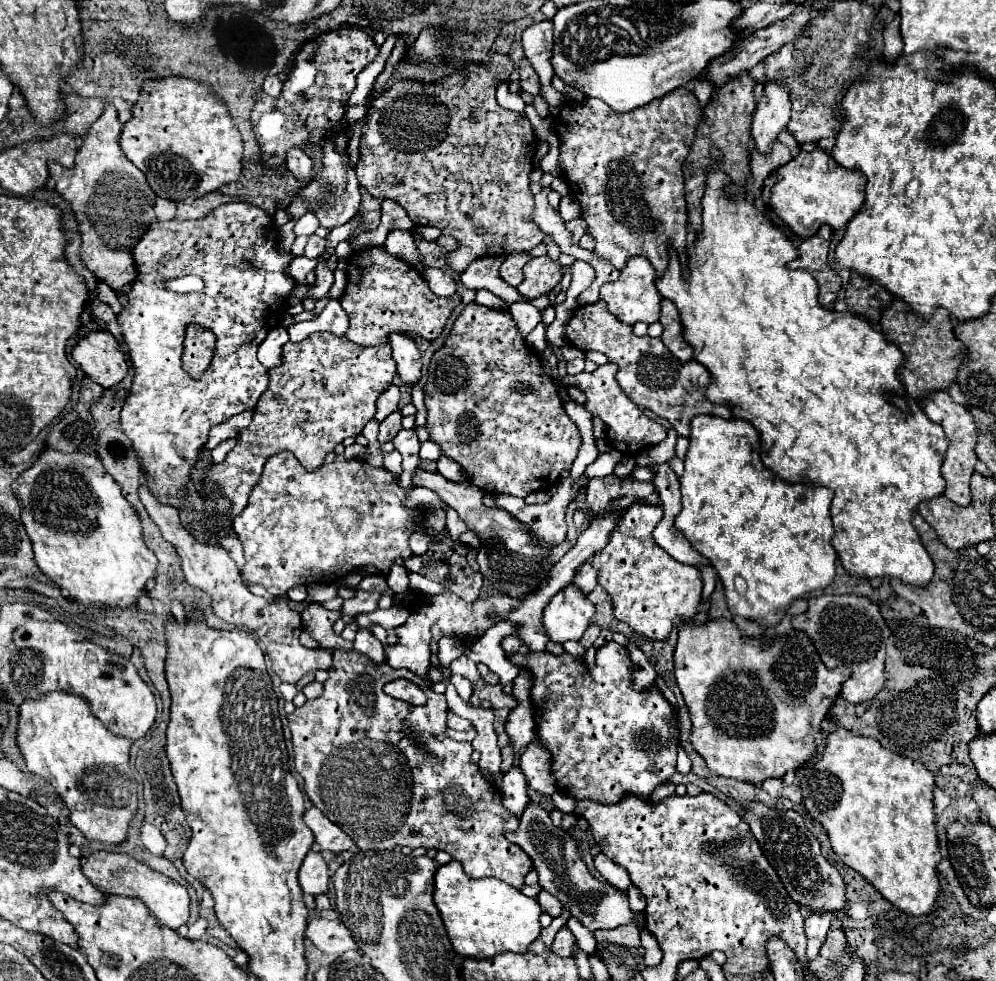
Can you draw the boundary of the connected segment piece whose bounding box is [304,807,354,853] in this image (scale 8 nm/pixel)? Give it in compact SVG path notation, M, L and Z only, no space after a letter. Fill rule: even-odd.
M316 807L306 809L304 823L312 829L314 839L322 847L322 851L342 853L354 845L354 841L340 827L336 827L332 821L328 821L324 815L320 815L320 811Z

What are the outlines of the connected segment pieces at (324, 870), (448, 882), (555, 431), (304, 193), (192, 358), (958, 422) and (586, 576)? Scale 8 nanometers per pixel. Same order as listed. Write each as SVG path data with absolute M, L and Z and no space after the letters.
M310 851L300 867L300 873L298 873L298 881L300 881L302 891L310 893L314 897L320 893L326 893L328 879L330 879L330 869L328 869L326 861L322 859L320 853Z
M450 861L442 867L438 867L434 875L434 903L440 909L442 921L446 925L448 937L454 945L454 951L462 957L474 957L474 959L488 959L498 953L526 953L528 945L540 937L540 905L536 899L526 897L522 891L510 887L508 883L500 879L472 879L462 871L462 865L458 861Z
M468 303L454 321L444 345L434 353L424 385L424 403L428 409L426 429L430 441L438 443L442 453L462 465L470 483L480 485L484 493L526 497L538 489L552 489L562 471L568 471L582 445L578 427L566 415L558 397L556 383L544 375L540 357L518 335L514 319L508 311L488 309Z
M328 135L324 137L324 143L322 143L320 167L312 171L312 181L298 191L296 199L304 199L306 201L306 209L320 219L322 227L328 227L328 229L334 229L334 227L340 227L340 225L348 223L358 213L360 185L356 181L354 169L350 167L348 157L340 155L336 151L334 143L328 143Z
M190 325L186 329L186 341L184 341L184 369L192 377L202 377L204 371L208 369L214 353L214 343L216 337L212 331L200 327L200 325Z
M936 391L936 395L928 395L928 399L924 399L924 403L920 403L922 411L934 421L940 423L944 429L946 439L950 441L948 451L946 451L946 459L942 463L942 477L946 481L946 491L944 495L956 503L956 505L968 505L970 503L970 477L974 473L974 465L978 461L976 453L974 453L974 445L976 445L976 425L974 419L970 415L970 411L964 405L958 405L952 401L952 397L946 391Z
M584 563L578 571L576 571L576 577L574 577L574 585L580 587L580 591L584 591L586 595L596 587L596 569L592 567L592 563Z

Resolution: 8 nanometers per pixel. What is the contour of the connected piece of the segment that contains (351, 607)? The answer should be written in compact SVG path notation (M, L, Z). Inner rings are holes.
M358 589L352 599L346 599L346 601L344 601L344 605L342 605L342 615L352 615L352 617L354 617L354 615L358 615L358 613L374 611L374 609L378 609L378 599L380 599L380 593Z

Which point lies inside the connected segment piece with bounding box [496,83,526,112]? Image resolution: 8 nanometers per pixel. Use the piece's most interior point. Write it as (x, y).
(506, 99)

